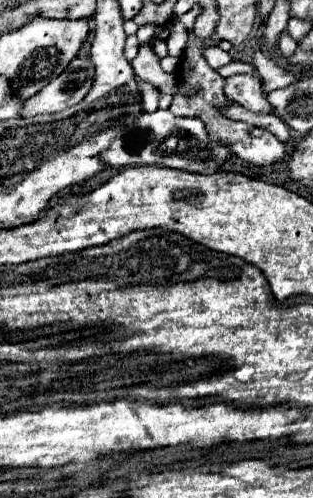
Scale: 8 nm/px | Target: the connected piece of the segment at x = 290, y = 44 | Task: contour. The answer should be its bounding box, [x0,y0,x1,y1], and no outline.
[279,31,297,59]

